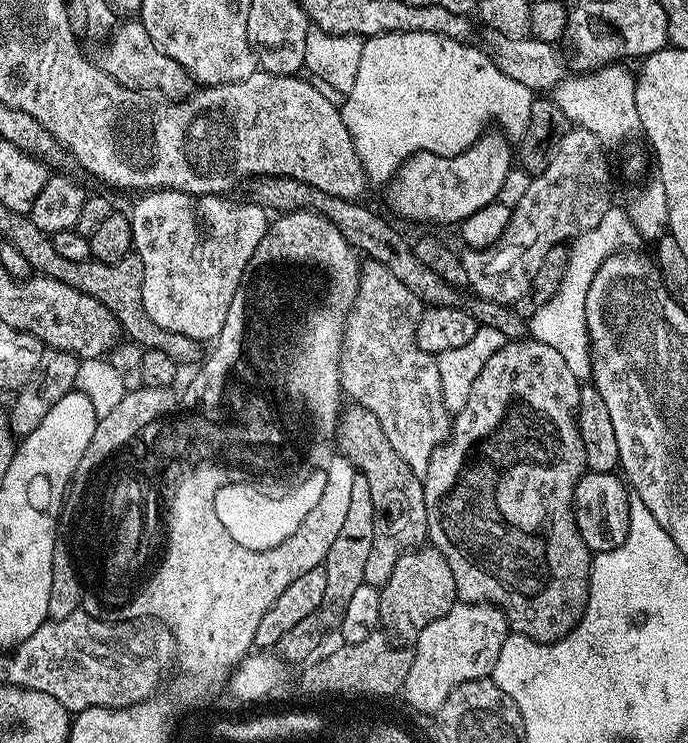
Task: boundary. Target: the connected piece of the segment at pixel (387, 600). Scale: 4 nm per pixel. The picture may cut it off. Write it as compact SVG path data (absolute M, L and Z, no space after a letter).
M431 546L412 548L394 562L390 578L380 588L380 623L397 641L415 642L430 622L438 622L457 602L454 574L446 566L446 558Z

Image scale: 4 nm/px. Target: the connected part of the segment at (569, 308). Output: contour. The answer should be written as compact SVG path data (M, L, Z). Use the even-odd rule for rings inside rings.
M608 207L594 230L586 230L571 241L566 274L562 274L562 282L554 298L550 298L550 302L546 302L546 306L539 308L528 320L531 339L558 350L570 374L574 374L574 378L581 382L587 381L592 375L592 347L586 330L586 290L590 290L590 282L594 282L594 274L606 258L616 252L635 249L642 240L627 211L623 207L616 207Z

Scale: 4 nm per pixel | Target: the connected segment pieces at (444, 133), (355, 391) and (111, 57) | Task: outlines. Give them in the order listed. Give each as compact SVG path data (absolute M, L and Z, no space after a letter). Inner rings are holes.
M421 31L408 32L387 32L384 35L369 36L361 43L360 57L358 58L357 76L354 78L353 88L343 97L340 116L344 119L346 130L350 132L350 138L354 142L354 150L362 164L362 170L366 174L369 185L387 185L392 179L392 175L400 168L402 162L409 160L414 154L419 152L429 152L439 156L453 156L462 154L472 145L475 140L484 135L489 127L488 120L497 120L499 131L508 137L509 141L518 142L522 134L526 134L526 122L530 122L530 106L534 99L534 94L522 82L514 82L502 74L493 66L492 57L487 51L470 46L471 43L456 39L446 38L444 35L427 34Z
M365 259L360 266L360 281L358 282L358 290L352 303L352 309L349 310L348 316L344 320L344 337L342 338L340 350L340 386L343 395L349 401L361 404L363 408L370 410L370 414L374 414L374 418L378 418L378 423L382 425L382 431L385 432L386 438L390 438L390 446L394 446L394 450L398 450L398 458L402 458L402 462L406 462L406 466L410 466L412 473L423 478L426 474L426 466L430 462L430 454L434 454L434 450L438 445L448 439L448 434L452 430L453 417L442 398L442 378L440 377L440 366L437 357L431 352L422 350L416 341L416 324L420 320L421 311L420 301L414 298L414 294L410 294L410 290L406 290L406 286L402 286L402 282L398 282L398 278L394 278L394 274L390 274L390 270L386 270L386 266Z
M139 18L125 20L128 20L125 24L124 21L117 23L112 29L112 35L103 41L101 48L104 49L98 54L95 53L97 66L106 74L110 74L110 78L114 78L114 82L118 82L121 88L129 88L145 94L159 94L173 102L191 96L194 91L192 75L182 66L178 66L174 58L162 54L162 50L154 46L150 34L146 34L146 26L142 26Z

